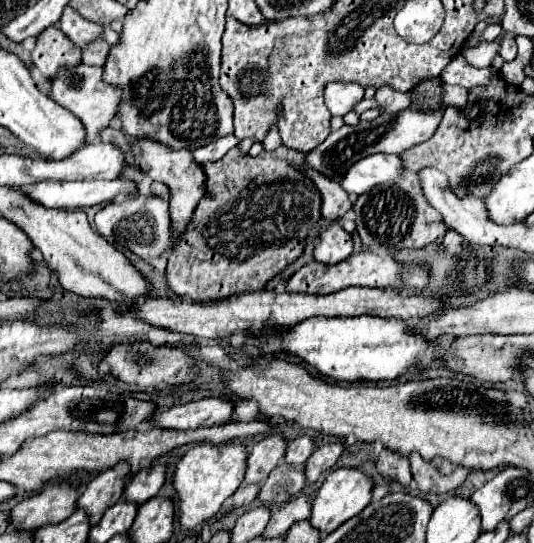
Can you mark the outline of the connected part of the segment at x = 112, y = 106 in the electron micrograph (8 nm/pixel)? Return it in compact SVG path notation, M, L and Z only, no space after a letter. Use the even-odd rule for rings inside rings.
M78 65L74 69L64 69L58 73L58 77L52 83L50 97L82 121L82 125L86 129L86 145L88 145L88 143L94 143L94 139L100 135L100 131L106 129L110 125L112 117L118 113L118 101L122 99L122 89L118 89L114 85L106 85L102 81L102 69Z

